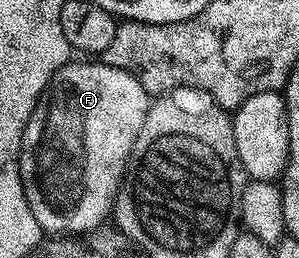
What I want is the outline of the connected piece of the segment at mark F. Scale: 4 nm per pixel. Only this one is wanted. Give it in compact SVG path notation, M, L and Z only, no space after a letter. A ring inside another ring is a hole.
M76 59L73 63L66 63L62 68L57 69L54 76L48 78L48 85L40 95L40 100L35 102L32 107L32 113L24 122L24 134L18 142L18 172L22 175L22 187L24 188L24 204L30 207L32 219L37 221L41 230L49 234L51 229L63 229L66 235L70 235L76 229L82 229L84 226L94 225L100 217L104 216L104 210L112 211L116 204L116 195L119 192L122 177L128 172L128 160L132 154L134 143L138 139L138 131L142 131L142 123L146 123L146 115L150 104L150 95L126 71L118 67L110 67L103 63L97 63L92 59Z

